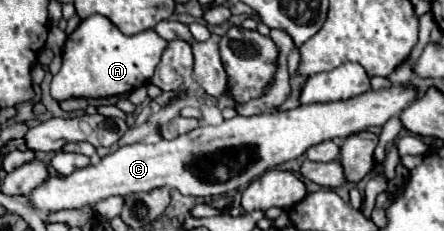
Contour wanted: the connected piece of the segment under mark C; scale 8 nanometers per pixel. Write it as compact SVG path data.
M392 85L380 91L368 91L358 97L336 103L302 105L292 111L272 111L254 117L236 115L222 125L202 125L176 139L160 139L158 143L124 145L98 163L74 171L68 177L54 177L36 187L28 199L38 211L54 213L60 209L76 209L82 205L94 207L110 195L130 195L156 187L176 187L182 195L222 195L234 189L244 189L264 171L284 161L304 155L312 145L326 139L344 139L374 125L384 125L390 117L400 115L404 107L416 99L416 91L404 85Z

